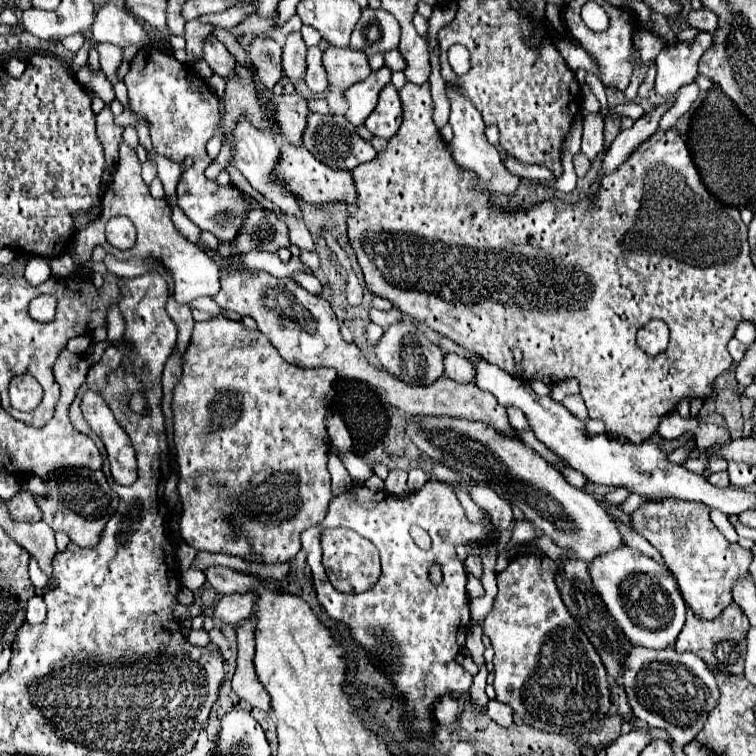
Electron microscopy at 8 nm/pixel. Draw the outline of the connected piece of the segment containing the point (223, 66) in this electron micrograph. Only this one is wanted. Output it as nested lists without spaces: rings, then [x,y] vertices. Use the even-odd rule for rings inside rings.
[[[206,36],[204,38],[204,46],[202,46],[202,58],[204,62],[208,62],[208,66],[212,68],[214,74],[228,78],[232,74],[234,68],[234,58],[230,56],[230,52],[224,48],[224,44],[220,40],[216,40],[214,36]]]

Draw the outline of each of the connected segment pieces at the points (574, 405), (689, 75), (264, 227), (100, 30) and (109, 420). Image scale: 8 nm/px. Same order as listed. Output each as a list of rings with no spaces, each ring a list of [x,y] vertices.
[[[570,394],[562,400],[562,404],[578,418],[578,420],[588,420],[588,410],[584,406],[584,400],[580,394]]]
[[[698,32],[692,42],[668,44],[656,58],[658,74],[654,92],[662,98],[674,96],[682,86],[694,82],[698,74],[698,62],[702,54],[710,48],[712,34]]]
[[[252,206],[246,212],[238,236],[232,242],[222,242],[218,246],[218,252],[226,256],[240,256],[250,250],[276,252],[284,246],[290,246],[288,226],[274,210],[268,210],[264,206]]]
[[[108,2],[98,8],[92,24],[92,36],[96,42],[108,42],[120,48],[150,42],[144,28],[134,20],[130,10],[114,2]]]
[[[88,390],[82,396],[80,408],[86,422],[98,434],[98,438],[104,442],[108,450],[108,460],[114,480],[123,486],[132,485],[138,477],[136,452],[128,434],[116,422],[108,404],[102,400],[102,396],[98,396],[98,392]]]

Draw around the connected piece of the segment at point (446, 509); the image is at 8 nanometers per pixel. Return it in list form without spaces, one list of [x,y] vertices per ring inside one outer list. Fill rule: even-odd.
[[[428,480],[422,486],[422,490],[418,490],[416,494],[408,494],[404,498],[390,496],[386,492],[372,492],[366,486],[354,486],[352,490],[344,492],[340,496],[334,496],[330,500],[328,514],[324,516],[324,520],[318,522],[316,526],[310,526],[306,532],[302,532],[302,548],[306,550],[308,566],[312,570],[312,582],[318,592],[318,602],[324,606],[324,610],[328,612],[330,618],[344,622],[350,628],[352,638],[358,640],[360,646],[364,646],[368,650],[372,662],[376,666],[380,666],[390,676],[396,690],[406,696],[408,716],[412,718],[410,728],[414,734],[430,736],[430,730],[432,730],[430,714],[432,714],[432,706],[434,706],[436,698],[440,698],[446,692],[466,692],[472,684],[472,676],[454,660],[456,654],[465,647],[470,626],[470,600],[466,596],[466,588],[464,588],[466,572],[464,572],[464,564],[458,560],[458,556],[454,552],[454,546],[466,544],[466,542],[484,542],[484,540],[488,540],[488,538],[482,534],[482,528],[478,528],[466,520],[466,514],[460,506],[452,486],[438,482],[438,480]],[[336,526],[350,528],[350,530],[358,532],[360,536],[374,542],[374,546],[380,552],[382,576],[376,582],[376,586],[366,590],[364,594],[342,594],[326,578],[326,572],[322,568],[320,534],[324,528],[336,528]],[[412,526],[420,526],[430,534],[432,548],[428,552],[420,550],[414,544],[414,540],[410,536]],[[438,530],[446,530],[448,536],[442,538],[438,534]],[[434,560],[438,560],[438,564],[442,566],[442,574],[444,574],[444,580],[440,586],[434,586],[428,580],[428,568],[432,566]]]

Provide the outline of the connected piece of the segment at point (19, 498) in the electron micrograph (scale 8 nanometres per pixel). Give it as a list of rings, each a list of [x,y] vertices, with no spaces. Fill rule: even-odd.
[[[20,490],[16,496],[6,500],[6,508],[10,510],[10,518],[14,522],[38,522],[42,520],[42,510],[38,508],[34,494],[30,490]]]

